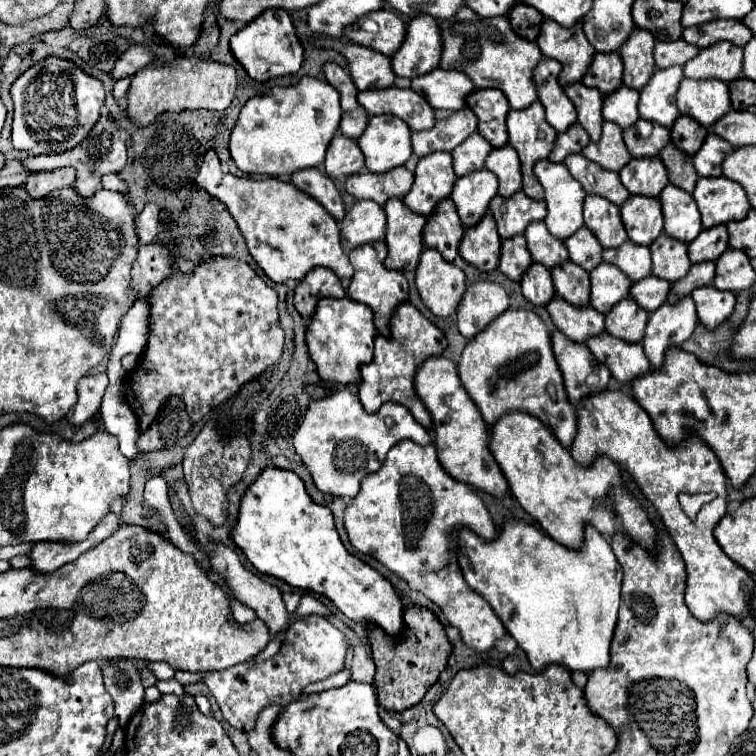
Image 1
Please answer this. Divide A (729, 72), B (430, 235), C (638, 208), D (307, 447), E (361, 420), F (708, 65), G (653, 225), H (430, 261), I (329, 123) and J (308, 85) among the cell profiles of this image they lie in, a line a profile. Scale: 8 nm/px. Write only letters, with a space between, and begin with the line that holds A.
A F
B
C G
D E
H
I J

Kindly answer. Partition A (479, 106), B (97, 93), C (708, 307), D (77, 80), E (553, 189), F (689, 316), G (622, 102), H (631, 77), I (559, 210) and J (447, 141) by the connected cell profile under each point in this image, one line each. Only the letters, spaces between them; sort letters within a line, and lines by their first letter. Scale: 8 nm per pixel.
A
B D
C
E I
F
G
H
J

